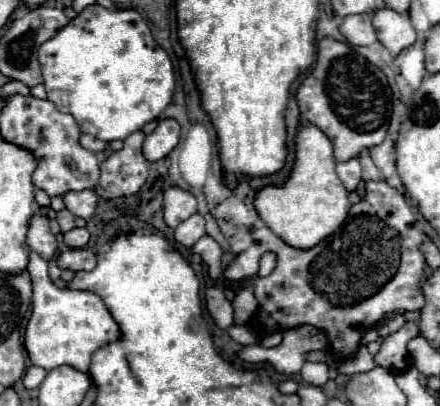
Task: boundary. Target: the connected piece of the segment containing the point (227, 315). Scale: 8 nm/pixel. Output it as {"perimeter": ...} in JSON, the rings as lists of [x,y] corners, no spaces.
{"perimeter":[[[213,285],[205,291],[205,299],[207,299],[207,309],[211,313],[211,317],[215,319],[215,323],[221,329],[227,329],[233,325],[233,305],[231,301],[225,297],[223,289],[219,285]]]}

